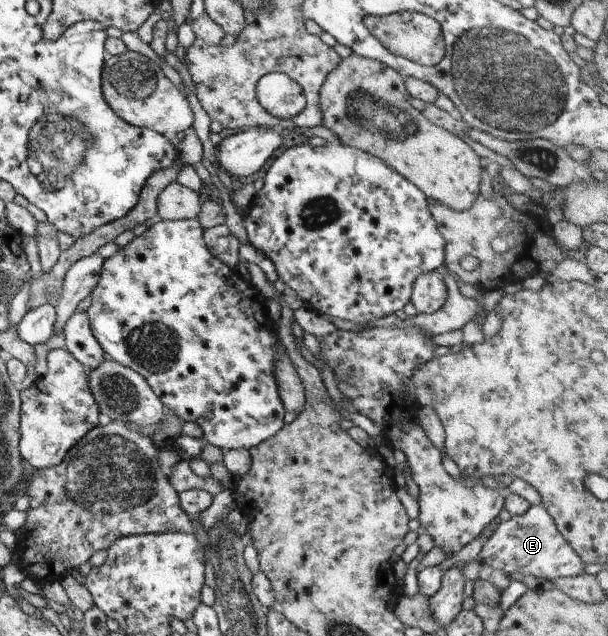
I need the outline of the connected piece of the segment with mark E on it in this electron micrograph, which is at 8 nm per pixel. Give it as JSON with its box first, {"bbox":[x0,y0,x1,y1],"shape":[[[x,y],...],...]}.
{"bbox":[479,504,584,581],"shape":[[[541,504],[530,505],[521,515],[514,515],[507,521],[500,521],[486,543],[481,546],[479,556],[482,558],[482,563],[507,575],[530,574],[534,578],[555,581],[584,573],[582,569],[584,562],[562,538],[552,517]]]}

